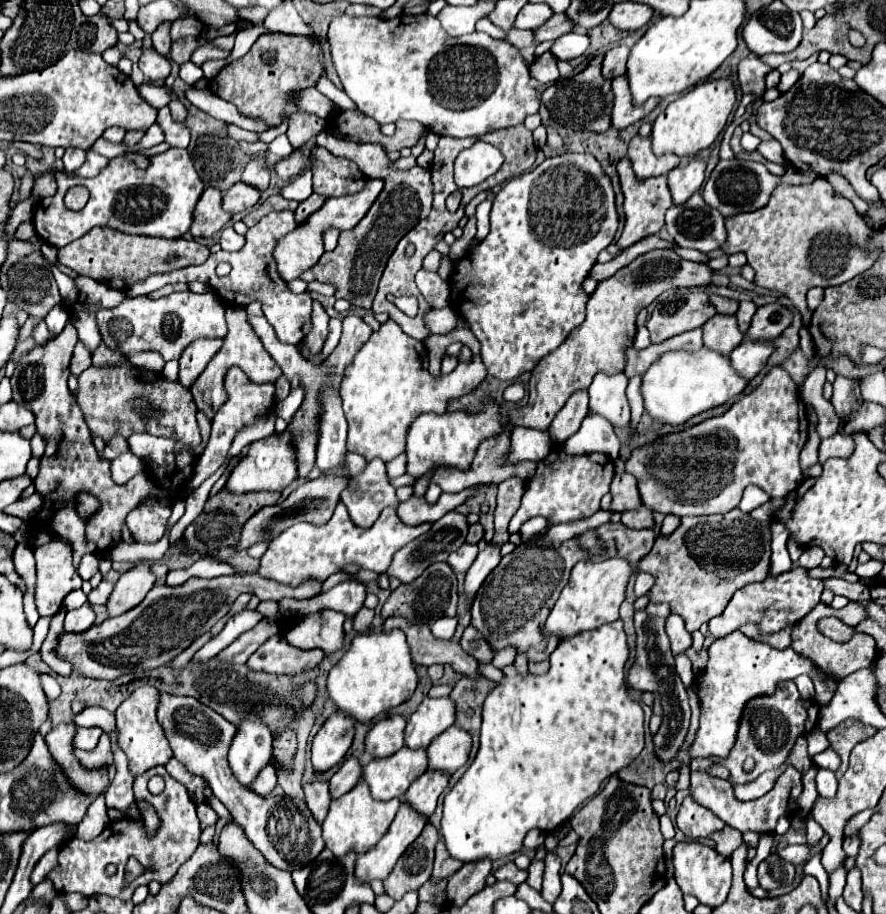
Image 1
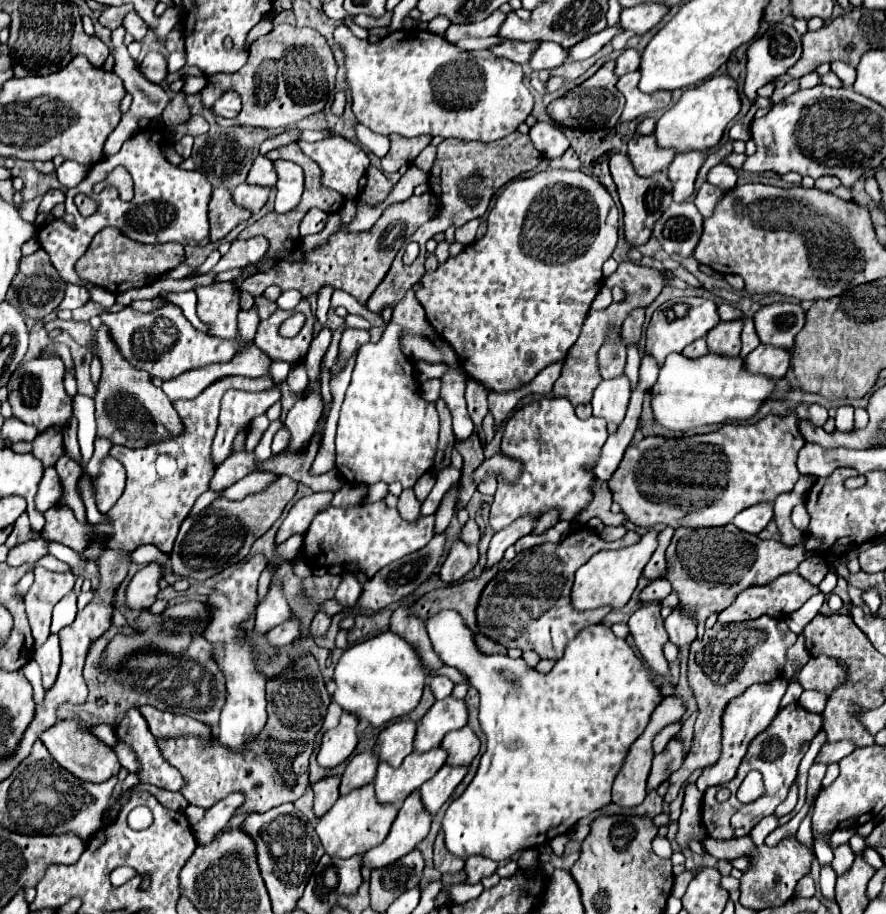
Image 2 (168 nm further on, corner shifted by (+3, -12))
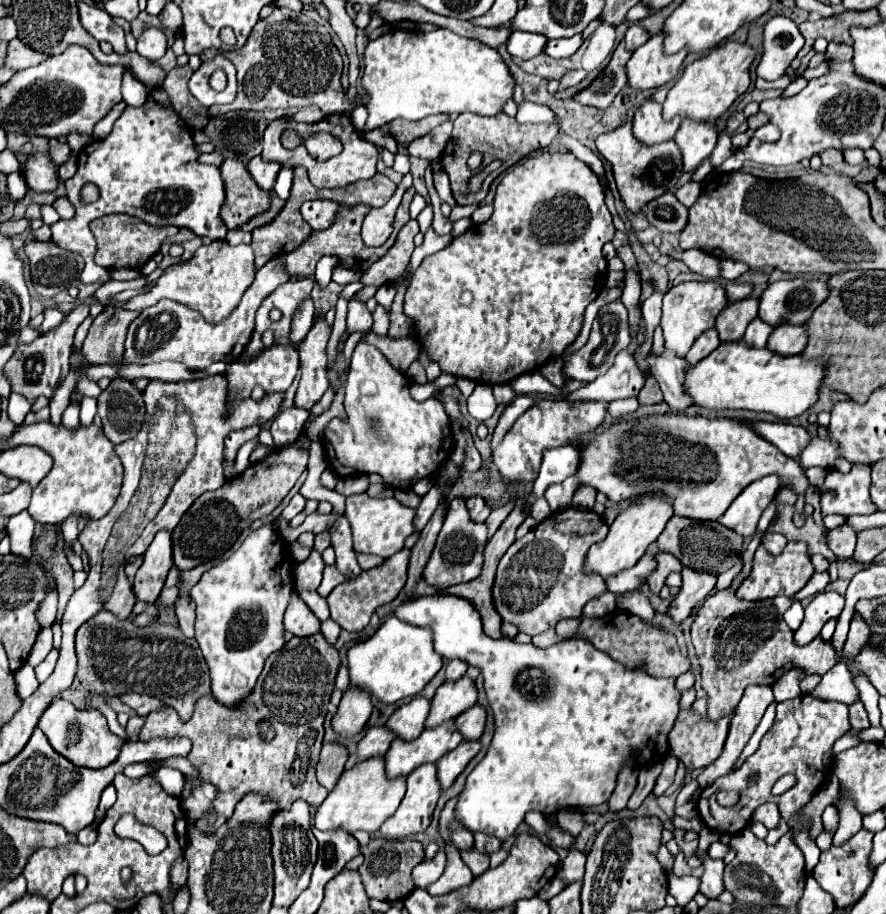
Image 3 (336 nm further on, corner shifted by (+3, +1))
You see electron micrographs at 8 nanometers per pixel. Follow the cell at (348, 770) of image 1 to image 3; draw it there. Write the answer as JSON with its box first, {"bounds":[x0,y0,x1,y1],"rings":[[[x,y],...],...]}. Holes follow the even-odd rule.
{"bounds":[346,726,396,768],"rings":[[[386,726],[368,728],[364,738],[356,746],[356,752],[350,754],[350,758],[346,762],[346,768],[356,766],[360,760],[368,760],[368,758],[374,758],[374,756],[384,756],[394,738],[396,736]]]}

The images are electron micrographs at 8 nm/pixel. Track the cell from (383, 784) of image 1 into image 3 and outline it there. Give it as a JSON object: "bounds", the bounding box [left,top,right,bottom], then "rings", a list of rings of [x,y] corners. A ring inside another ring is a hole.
{"bounds":[386,720,462,778],"rings":[[[454,720],[442,722],[440,726],[426,728],[416,740],[404,742],[396,738],[386,752],[386,774],[390,778],[408,776],[416,766],[426,762],[438,762],[446,752],[454,750],[462,742],[462,734],[456,730]]]}

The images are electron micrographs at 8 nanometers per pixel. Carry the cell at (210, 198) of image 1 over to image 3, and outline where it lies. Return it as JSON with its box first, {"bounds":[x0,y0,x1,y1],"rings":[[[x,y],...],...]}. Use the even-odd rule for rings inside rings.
{"bounds":[222,158,272,228],"rings":[[[228,158],[222,164],[222,178],[228,196],[222,208],[222,218],[228,228],[244,226],[252,218],[264,214],[272,204],[272,192],[256,186],[246,164],[248,162],[242,158]]]}

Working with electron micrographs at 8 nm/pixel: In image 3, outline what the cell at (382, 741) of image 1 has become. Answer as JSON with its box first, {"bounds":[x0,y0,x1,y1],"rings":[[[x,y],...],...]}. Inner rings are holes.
{"bounds":[386,696,430,740],"rings":[[[416,696],[410,702],[402,704],[386,722],[386,726],[402,740],[416,740],[424,730],[424,722],[430,712],[430,700]]]}

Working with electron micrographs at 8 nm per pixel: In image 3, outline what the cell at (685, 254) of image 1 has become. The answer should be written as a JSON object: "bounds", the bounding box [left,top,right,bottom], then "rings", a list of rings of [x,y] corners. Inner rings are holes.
{"bounds":[404,152,614,384],"rings":[[[542,152],[536,156],[528,156],[520,160],[510,172],[504,176],[504,180],[498,184],[496,198],[494,198],[494,214],[484,224],[474,224],[470,230],[466,230],[460,238],[454,238],[450,246],[444,250],[426,256],[422,264],[414,270],[412,280],[408,284],[406,296],[404,296],[404,314],[414,324],[414,338],[418,340],[420,348],[426,352],[426,356],[436,362],[442,370],[442,374],[450,374],[456,378],[468,378],[484,384],[508,384],[520,374],[536,372],[540,366],[544,366],[548,360],[562,356],[568,346],[578,338],[582,324],[584,324],[584,310],[586,306],[600,294],[600,290],[606,284],[606,258],[602,256],[602,244],[614,238],[614,224],[612,214],[604,202],[604,190],[598,184],[598,178],[586,166],[582,160],[578,160],[572,152],[566,154],[550,154]]]}

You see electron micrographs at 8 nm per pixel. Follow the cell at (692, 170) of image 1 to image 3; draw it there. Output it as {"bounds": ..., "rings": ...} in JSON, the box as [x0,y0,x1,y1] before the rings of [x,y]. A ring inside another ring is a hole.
{"bounds":[676,120,718,170],"rings":[[[682,120],[676,136],[676,144],[684,156],[684,170],[694,170],[702,160],[706,160],[718,140],[718,132],[714,122],[688,122]]]}

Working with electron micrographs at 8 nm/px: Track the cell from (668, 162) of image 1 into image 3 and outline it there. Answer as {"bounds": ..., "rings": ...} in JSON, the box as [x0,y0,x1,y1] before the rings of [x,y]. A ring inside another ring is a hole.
{"bounds":[634,100,682,144],"rings":[[[646,100],[634,112],[634,136],[644,144],[656,144],[674,138],[682,118],[674,118],[672,122],[664,122],[662,104],[654,100]]]}

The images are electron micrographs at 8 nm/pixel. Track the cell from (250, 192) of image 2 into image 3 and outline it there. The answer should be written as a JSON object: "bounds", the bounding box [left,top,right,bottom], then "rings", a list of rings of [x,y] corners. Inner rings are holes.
{"bounds":[248,156,282,190],"rings":[[[256,156],[256,158],[252,158],[252,160],[248,162],[248,170],[250,170],[252,178],[254,178],[254,180],[258,182],[258,186],[264,188],[264,190],[272,190],[280,168],[282,168],[282,164],[264,162],[260,156]]]}

